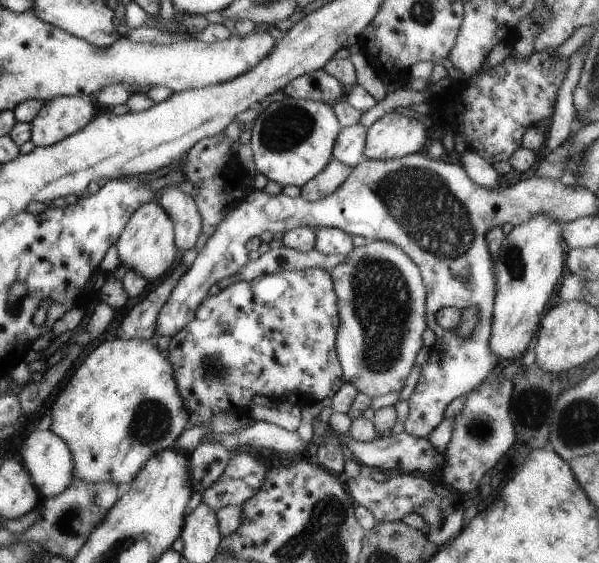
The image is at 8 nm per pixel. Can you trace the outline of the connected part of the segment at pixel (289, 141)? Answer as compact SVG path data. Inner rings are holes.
M284 90L275 93L275 101L271 101L265 110L257 115L251 129L250 147L254 153L254 162L257 175L262 175L281 183L281 185L297 185L301 187L318 173L321 173L327 164L333 159L333 149L339 132L342 129L341 123L335 115L334 108L321 101L309 99L295 99L287 95Z

